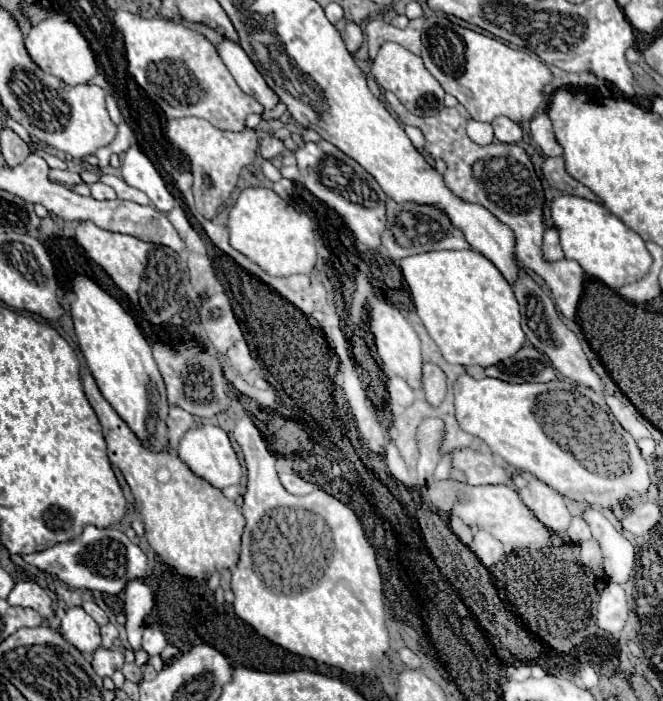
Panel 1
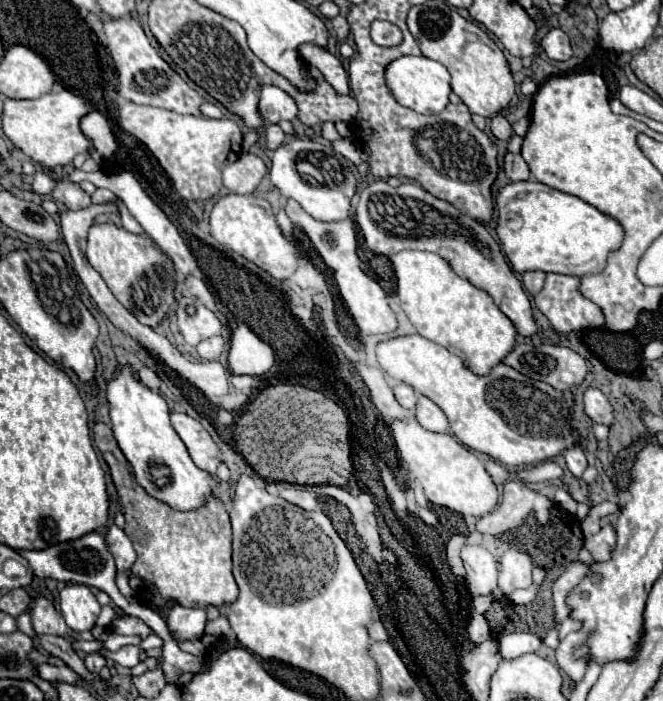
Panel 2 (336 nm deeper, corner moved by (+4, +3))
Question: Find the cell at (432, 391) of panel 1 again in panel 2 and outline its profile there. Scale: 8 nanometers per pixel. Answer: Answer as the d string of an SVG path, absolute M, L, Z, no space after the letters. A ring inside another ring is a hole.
M418 396L416 404L416 420L422 428L430 432L448 432L448 418L444 412L426 396Z

